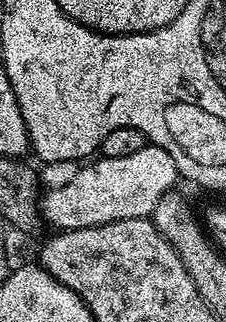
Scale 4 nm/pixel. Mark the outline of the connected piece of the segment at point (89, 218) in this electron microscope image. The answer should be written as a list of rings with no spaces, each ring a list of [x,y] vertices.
[[[144,143],[141,151],[121,159],[100,156],[95,160],[87,163],[92,165],[84,164],[79,168],[77,176],[67,186],[42,194],[41,217],[46,224],[48,221],[52,225],[52,230],[84,229],[121,219],[150,218],[153,207],[157,207],[157,199],[172,192],[176,188],[175,181],[180,180],[173,155],[150,143]]]

